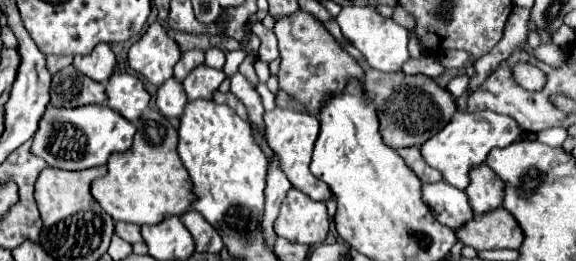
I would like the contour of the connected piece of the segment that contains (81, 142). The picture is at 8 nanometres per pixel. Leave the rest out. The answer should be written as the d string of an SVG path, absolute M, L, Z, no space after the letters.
M48 106L32 136L32 154L44 158L48 166L62 170L86 170L106 164L112 152L124 152L132 146L136 126L120 118L116 110L104 106L76 106L76 110L60 110Z

